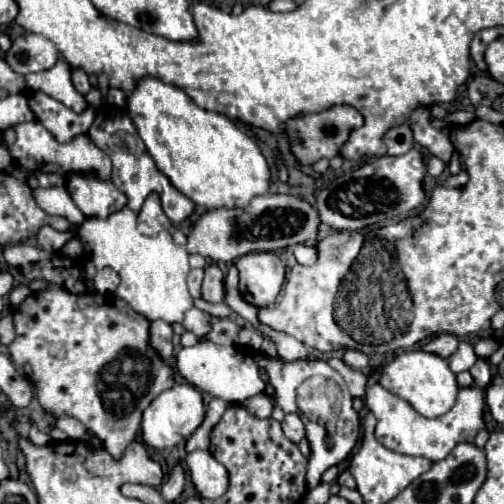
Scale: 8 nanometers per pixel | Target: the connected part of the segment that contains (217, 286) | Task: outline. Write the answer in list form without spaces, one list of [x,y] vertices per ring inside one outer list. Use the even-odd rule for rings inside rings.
[[[216,264],[206,266],[206,276],[202,282],[202,298],[212,304],[224,300],[224,274]]]

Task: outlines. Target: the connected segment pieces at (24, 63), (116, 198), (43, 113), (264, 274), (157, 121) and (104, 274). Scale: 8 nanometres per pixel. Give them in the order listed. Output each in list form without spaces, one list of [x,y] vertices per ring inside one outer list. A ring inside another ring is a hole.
[[[22,34],[12,42],[12,48],[4,54],[4,60],[14,72],[30,74],[52,68],[58,60],[58,50],[44,36]]]
[[[70,174],[66,186],[76,206],[88,218],[108,218],[126,206],[126,194],[122,194],[112,180],[90,180],[82,174]]]
[[[44,92],[30,94],[30,108],[36,114],[38,122],[42,122],[42,126],[46,126],[46,130],[50,130],[58,142],[70,142],[70,138],[76,138],[78,134],[88,134],[88,128],[92,126],[96,114],[94,108],[76,114]]]
[[[250,252],[236,260],[242,288],[252,296],[252,304],[262,308],[274,304],[286,278],[286,266],[272,252]]]
[[[144,76],[128,94],[126,108],[138,130],[138,136],[144,140],[150,156],[154,158],[156,168],[194,204],[206,208],[244,208],[254,196],[268,192],[270,168],[254,140],[240,132],[226,116],[198,108],[184,90],[164,84],[160,78]]]
[[[104,268],[104,270],[98,270],[96,276],[92,276],[92,282],[94,282],[96,292],[100,292],[100,294],[112,294],[112,292],[116,292],[120,278],[118,278],[118,274],[114,270]]]

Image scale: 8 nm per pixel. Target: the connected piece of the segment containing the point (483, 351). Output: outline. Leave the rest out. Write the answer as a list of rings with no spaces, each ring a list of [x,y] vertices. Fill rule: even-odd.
[[[482,338],[482,340],[474,346],[474,350],[476,350],[478,358],[484,358],[484,360],[486,360],[492,352],[498,350],[498,344],[496,344],[492,338]]]

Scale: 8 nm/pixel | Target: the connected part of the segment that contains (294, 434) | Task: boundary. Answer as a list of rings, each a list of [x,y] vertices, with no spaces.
[[[286,414],[284,422],[282,422],[282,430],[286,434],[286,438],[290,438],[290,442],[298,444],[304,438],[304,424],[298,418],[298,414]]]

